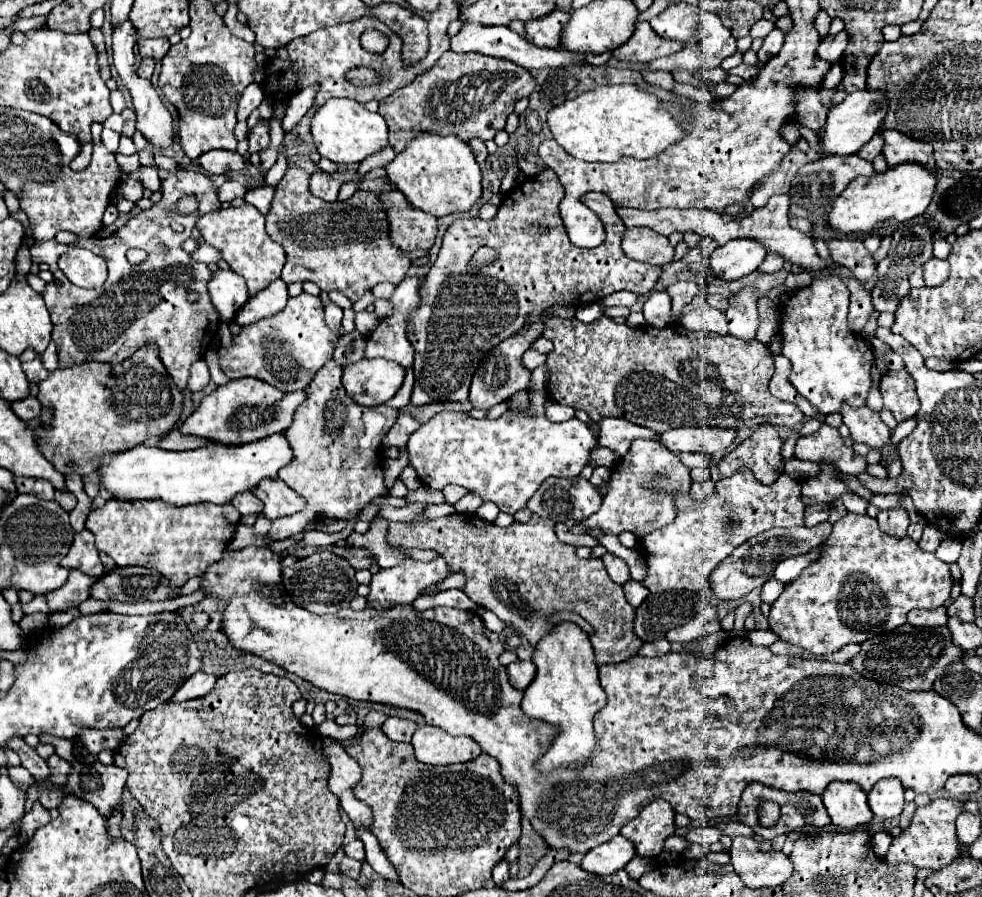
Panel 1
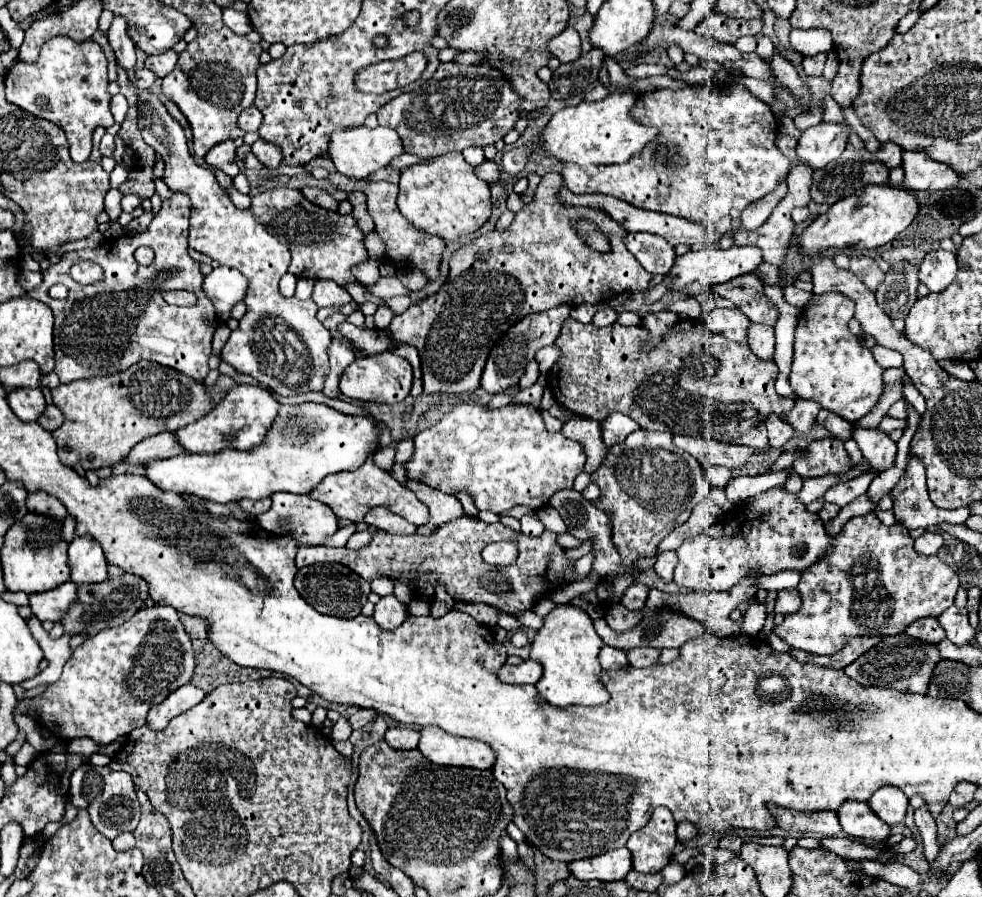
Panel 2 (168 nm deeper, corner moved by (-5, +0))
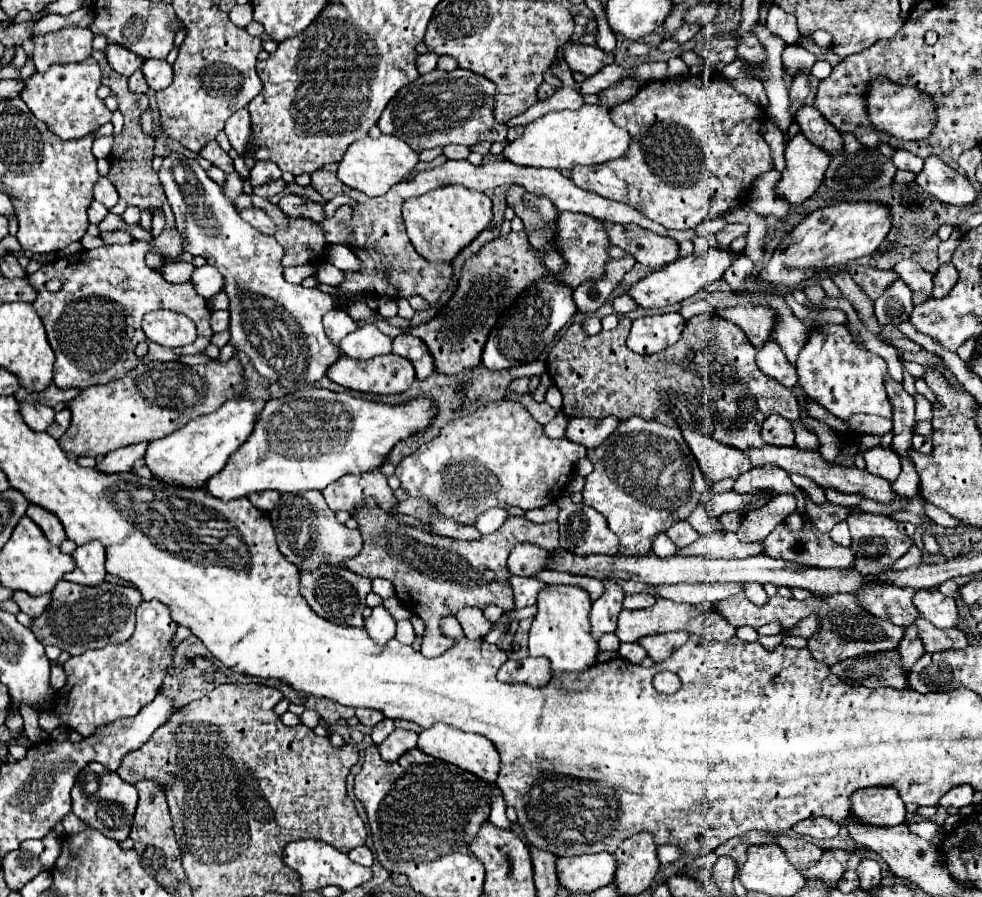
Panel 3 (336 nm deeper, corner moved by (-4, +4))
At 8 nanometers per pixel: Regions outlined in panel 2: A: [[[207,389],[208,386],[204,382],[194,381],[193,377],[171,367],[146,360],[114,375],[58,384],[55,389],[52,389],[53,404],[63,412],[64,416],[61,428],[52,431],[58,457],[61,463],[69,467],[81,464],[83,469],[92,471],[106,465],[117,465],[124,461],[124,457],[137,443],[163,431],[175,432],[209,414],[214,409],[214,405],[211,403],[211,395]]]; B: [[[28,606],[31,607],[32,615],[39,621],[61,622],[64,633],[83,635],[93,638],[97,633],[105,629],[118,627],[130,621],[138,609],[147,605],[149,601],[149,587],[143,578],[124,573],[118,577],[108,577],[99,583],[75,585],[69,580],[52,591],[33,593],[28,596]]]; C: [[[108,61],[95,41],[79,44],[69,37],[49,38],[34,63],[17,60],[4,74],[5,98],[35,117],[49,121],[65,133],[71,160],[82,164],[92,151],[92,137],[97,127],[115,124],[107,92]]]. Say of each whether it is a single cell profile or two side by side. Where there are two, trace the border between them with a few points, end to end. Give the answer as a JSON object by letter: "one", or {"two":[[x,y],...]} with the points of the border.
{"A":"one","B":{"two":[[77,585],[75,597],[60,618],[60,621]]},"C":"one"}

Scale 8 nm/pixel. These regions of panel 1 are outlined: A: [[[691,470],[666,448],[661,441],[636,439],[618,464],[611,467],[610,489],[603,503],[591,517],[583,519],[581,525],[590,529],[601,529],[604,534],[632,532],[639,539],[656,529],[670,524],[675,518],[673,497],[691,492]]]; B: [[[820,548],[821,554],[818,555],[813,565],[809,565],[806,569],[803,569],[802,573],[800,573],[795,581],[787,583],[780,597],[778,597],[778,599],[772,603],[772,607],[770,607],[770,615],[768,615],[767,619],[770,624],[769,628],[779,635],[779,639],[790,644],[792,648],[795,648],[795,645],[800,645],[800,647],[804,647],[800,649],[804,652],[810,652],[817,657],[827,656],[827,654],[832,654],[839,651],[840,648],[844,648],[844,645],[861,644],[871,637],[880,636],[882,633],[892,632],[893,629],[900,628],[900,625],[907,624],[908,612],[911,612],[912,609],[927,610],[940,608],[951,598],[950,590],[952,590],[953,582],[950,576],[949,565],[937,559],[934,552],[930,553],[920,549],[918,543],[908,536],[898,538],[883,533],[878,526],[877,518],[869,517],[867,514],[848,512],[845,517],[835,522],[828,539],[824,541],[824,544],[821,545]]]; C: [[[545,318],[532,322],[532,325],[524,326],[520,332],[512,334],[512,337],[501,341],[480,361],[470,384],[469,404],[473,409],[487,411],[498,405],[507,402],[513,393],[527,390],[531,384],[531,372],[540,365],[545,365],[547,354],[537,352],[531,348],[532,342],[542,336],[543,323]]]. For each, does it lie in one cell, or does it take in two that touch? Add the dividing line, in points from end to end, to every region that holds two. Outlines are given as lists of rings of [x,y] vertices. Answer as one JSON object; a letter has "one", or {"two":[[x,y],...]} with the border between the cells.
{"A":"one","B":"one","C":{"two":[[530,348],[523,353],[522,363],[531,371]]}}

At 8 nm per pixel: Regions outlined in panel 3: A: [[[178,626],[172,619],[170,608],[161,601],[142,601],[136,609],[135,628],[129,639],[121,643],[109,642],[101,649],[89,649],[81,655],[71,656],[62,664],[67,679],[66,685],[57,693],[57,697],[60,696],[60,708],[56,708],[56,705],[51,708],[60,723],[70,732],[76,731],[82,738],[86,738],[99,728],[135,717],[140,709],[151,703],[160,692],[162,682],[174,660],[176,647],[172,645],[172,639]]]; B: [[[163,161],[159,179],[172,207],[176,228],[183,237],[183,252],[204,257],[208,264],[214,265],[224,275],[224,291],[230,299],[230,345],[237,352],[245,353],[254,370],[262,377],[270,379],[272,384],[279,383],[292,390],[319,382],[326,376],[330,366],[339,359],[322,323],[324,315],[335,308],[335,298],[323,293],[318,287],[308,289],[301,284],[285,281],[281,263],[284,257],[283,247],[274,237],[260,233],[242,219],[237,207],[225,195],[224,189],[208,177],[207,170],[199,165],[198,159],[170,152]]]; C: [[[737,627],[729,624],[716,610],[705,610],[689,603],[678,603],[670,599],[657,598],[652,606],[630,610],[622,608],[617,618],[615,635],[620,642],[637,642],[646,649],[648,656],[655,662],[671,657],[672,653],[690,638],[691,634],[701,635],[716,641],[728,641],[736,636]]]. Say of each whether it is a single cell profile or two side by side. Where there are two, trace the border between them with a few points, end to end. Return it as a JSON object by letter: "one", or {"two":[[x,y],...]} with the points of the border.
{"A":"one","B":"one","C":{"two":[[691,633],[687,630],[659,632],[641,636],[636,641]]}}

